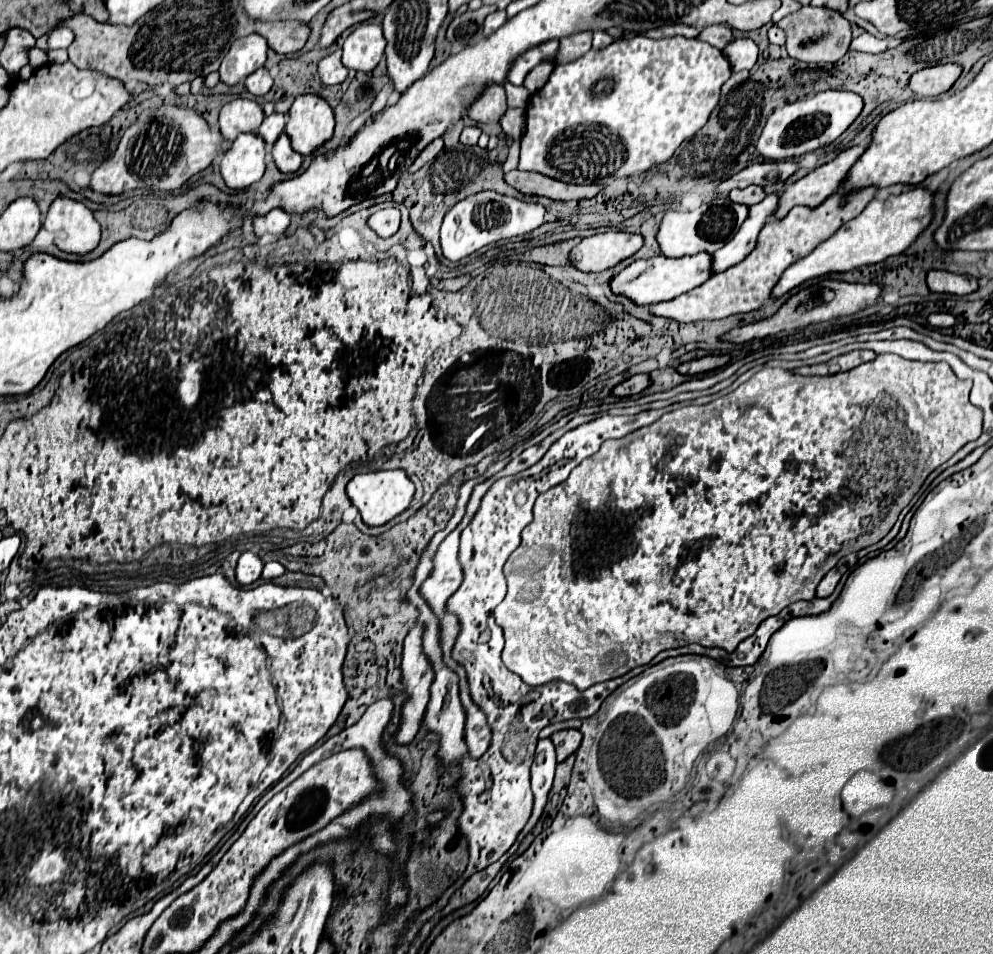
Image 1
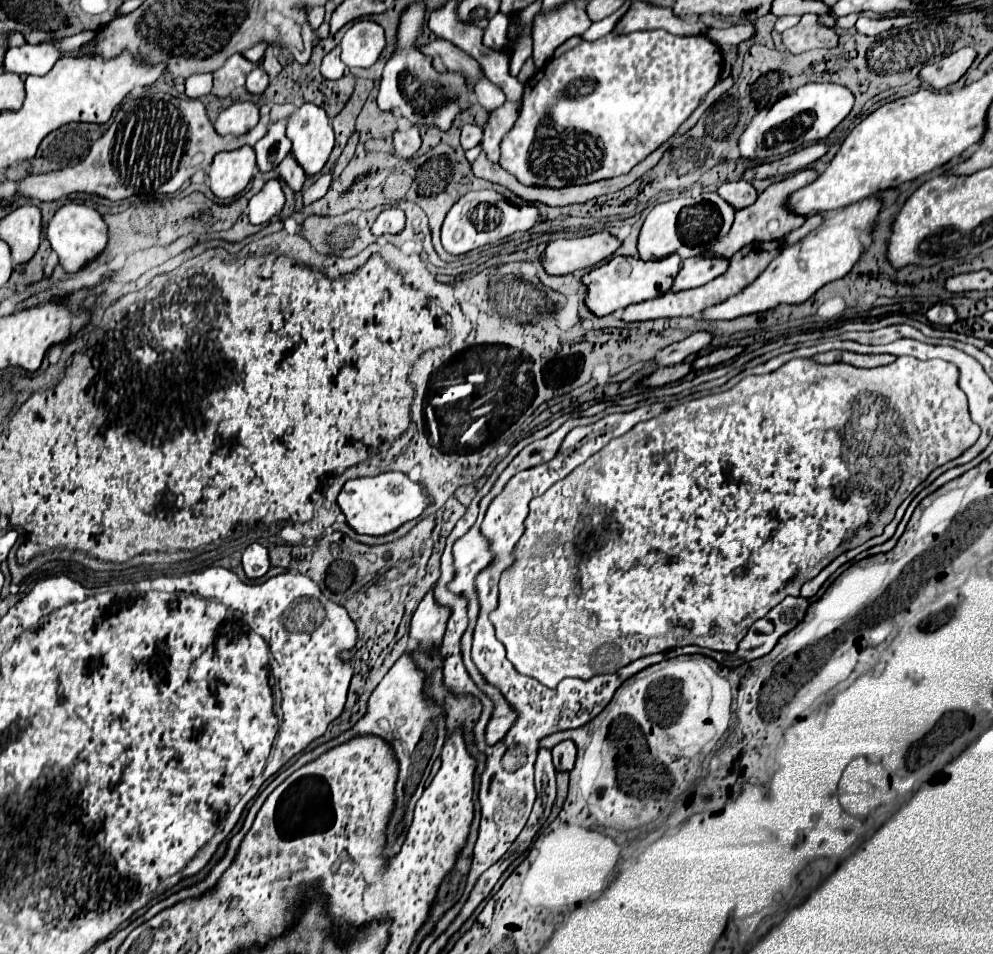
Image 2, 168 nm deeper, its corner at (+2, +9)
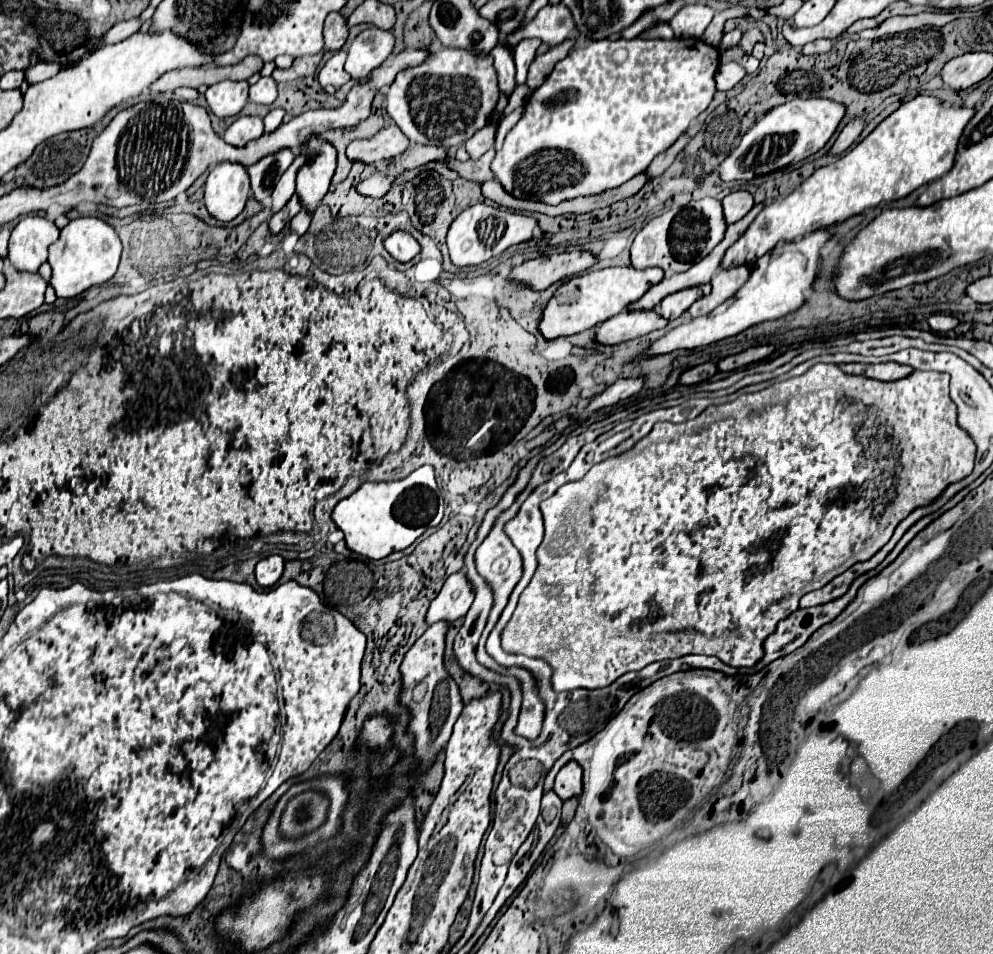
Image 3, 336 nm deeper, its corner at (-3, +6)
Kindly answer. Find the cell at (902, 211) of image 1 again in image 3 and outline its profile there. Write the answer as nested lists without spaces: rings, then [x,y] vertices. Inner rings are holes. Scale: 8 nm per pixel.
[[[821,229],[817,233],[809,233],[803,239],[797,239],[793,243],[781,243],[773,251],[765,253],[761,259],[753,263],[751,275],[745,281],[745,285],[729,297],[725,303],[715,307],[707,319],[697,317],[691,319],[689,323],[683,323],[671,331],[667,331],[661,339],[657,339],[647,351],[643,351],[637,359],[649,359],[657,355],[665,355],[677,349],[695,349],[695,347],[705,347],[715,341],[735,337],[741,331],[763,323],[763,321],[773,321],[779,319],[797,307],[803,305],[805,301],[805,291],[811,289],[811,283],[815,279],[815,267],[819,265],[819,249],[829,241],[829,229]]]

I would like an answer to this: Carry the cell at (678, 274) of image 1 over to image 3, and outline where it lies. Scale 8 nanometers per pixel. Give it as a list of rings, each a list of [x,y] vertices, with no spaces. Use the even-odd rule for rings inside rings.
[[[609,267],[609,269],[587,271],[583,275],[571,277],[567,281],[563,281],[559,285],[559,289],[553,293],[553,297],[547,301],[547,305],[539,317],[537,329],[547,341],[587,331],[595,325],[615,317],[617,313],[621,313],[629,303],[637,301],[651,285],[659,283],[659,279],[663,279],[661,269],[639,271],[633,267]]]

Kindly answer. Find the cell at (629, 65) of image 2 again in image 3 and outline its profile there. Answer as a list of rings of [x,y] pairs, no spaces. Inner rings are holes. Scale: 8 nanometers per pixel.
[[[603,39],[573,49],[529,97],[523,119],[507,133],[501,151],[497,151],[491,161],[493,179],[517,199],[543,201],[547,205],[615,189],[645,171],[651,161],[669,149],[687,131],[691,121],[709,107],[715,95],[717,67],[719,51],[701,39]],[[537,151],[565,151],[565,155],[573,155],[573,159],[581,163],[581,179],[577,179],[577,183],[565,183],[565,187],[549,187],[545,175],[525,175],[525,159],[537,155]]]

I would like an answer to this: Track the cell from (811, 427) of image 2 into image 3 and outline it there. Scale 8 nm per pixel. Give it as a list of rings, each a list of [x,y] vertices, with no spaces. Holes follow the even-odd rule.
[[[819,363],[815,367],[811,367],[805,375],[801,377],[793,377],[781,383],[775,383],[759,393],[747,393],[737,397],[731,403],[725,405],[711,405],[703,411],[703,415],[699,415],[697,419],[685,421],[685,423],[657,423],[653,427],[653,431],[643,437],[631,451],[605,459],[601,463],[597,463],[595,467],[589,469],[589,473],[573,483],[567,483],[563,487],[557,489],[557,493],[553,497],[549,497],[547,501],[541,503],[541,513],[545,519],[545,539],[541,543],[541,547],[537,549],[537,559],[539,559],[539,567],[531,579],[531,583],[527,585],[527,589],[521,593],[519,605],[513,613],[513,619],[507,623],[503,635],[501,635],[501,643],[505,647],[505,651],[509,653],[521,653],[527,657],[541,657],[545,659],[551,667],[553,667],[553,689],[557,693],[561,691],[571,691],[571,689],[599,689],[599,687],[607,687],[613,681],[617,681],[621,675],[629,673],[629,671],[641,671],[645,665],[655,663],[655,661],[665,661],[665,659],[675,659],[675,657],[683,657],[683,655],[713,655],[717,659],[721,659],[723,663],[731,665],[731,667],[753,667],[757,661],[761,661],[763,657],[763,641],[777,629],[777,623],[785,617],[789,617],[795,609],[799,599],[815,589],[825,587],[831,579],[835,579],[837,575],[841,575],[843,571],[847,571],[851,565],[859,563],[859,561],[867,561],[871,559],[893,535],[895,527],[915,509],[931,505],[943,491],[945,487],[949,487],[951,483],[957,483],[961,479],[965,479],[971,471],[973,471],[973,461],[975,461],[975,447],[973,441],[969,439],[969,435],[965,435],[965,431],[959,431],[957,427],[957,413],[955,407],[949,399],[949,375],[945,373],[935,373],[935,371],[915,371],[909,379],[899,379],[897,383],[877,383],[873,379],[865,379],[865,377],[857,377],[857,375],[847,375],[839,369],[839,365],[825,365]]]

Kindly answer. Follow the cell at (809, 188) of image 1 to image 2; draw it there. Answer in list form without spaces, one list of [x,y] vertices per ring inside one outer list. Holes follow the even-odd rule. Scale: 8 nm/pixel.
[[[804,168],[804,170],[796,172],[796,174],[786,176],[786,178],[780,180],[780,182],[770,184],[770,186],[758,196],[758,200],[756,200],[754,204],[750,204],[750,206],[746,206],[746,208],[740,208],[740,210],[736,212],[736,220],[734,220],[734,224],[732,224],[732,230],[728,232],[728,236],[724,236],[724,240],[720,240],[720,244],[712,246],[710,252],[712,252],[712,254],[720,254],[720,256],[732,256],[732,254],[736,254],[742,246],[752,244],[754,240],[756,240],[756,242],[762,242],[762,240],[778,240],[778,238],[784,238],[788,232],[800,228],[800,226],[804,224],[806,216],[800,216],[800,214],[792,212],[792,210],[788,208],[788,198],[790,198],[796,190],[800,190],[800,188],[804,188],[806,184],[814,182],[816,176],[818,176],[818,172],[816,172],[814,168]]]

